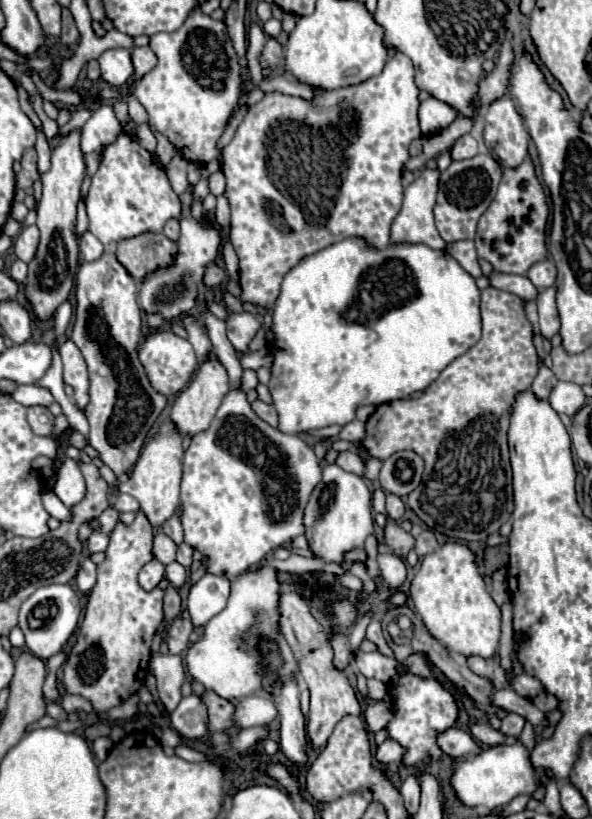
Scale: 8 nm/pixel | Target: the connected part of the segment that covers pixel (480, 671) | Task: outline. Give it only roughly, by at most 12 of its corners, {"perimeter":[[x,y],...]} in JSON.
{"perimeter":[[514,634],[514,662],[506,670],[500,656],[468,656],[468,668],[488,678],[494,690],[510,688],[524,674],[516,658],[526,634]]}

